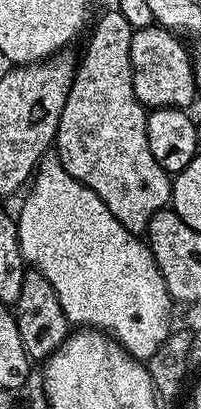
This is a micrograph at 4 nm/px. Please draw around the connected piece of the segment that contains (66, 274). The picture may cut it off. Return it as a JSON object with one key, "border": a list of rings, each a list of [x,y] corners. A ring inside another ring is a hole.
{"border":[[[56,158],[43,159],[38,165],[25,196],[22,209],[16,212],[22,259],[33,271],[44,274],[44,278],[52,282],[58,296],[74,296],[78,304],[94,304],[93,323],[105,329],[127,352],[132,352],[137,360],[149,361],[172,333],[172,301],[168,286],[164,286],[164,274],[160,274],[156,258],[150,252],[150,245],[145,239],[120,226],[112,210],[108,210],[108,206],[104,206],[104,202],[100,202],[100,198],[96,198],[88,186],[76,182],[76,178],[72,178],[72,174],[68,174],[68,170],[64,170]]]}

